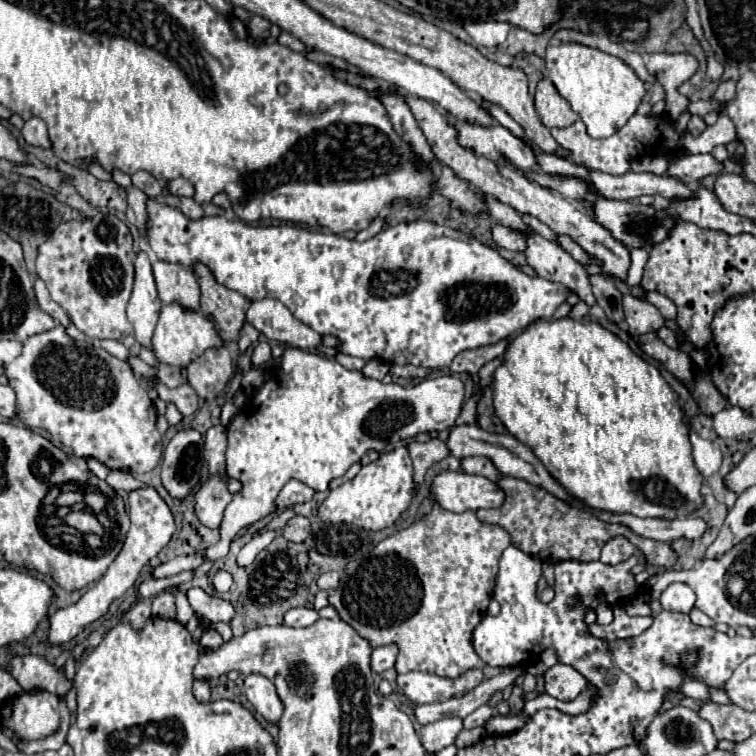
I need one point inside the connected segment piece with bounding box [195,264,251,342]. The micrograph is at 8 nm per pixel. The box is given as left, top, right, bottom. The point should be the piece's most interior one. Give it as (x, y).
(226, 309)

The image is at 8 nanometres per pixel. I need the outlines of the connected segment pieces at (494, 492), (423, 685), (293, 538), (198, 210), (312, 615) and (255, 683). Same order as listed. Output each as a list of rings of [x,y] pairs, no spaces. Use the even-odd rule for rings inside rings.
[[[451,470],[435,476],[431,496],[441,508],[451,512],[497,508],[505,500],[505,494],[489,478]]]
[[[469,670],[463,676],[451,680],[451,678],[439,678],[435,674],[427,674],[427,672],[407,672],[407,674],[399,674],[397,676],[397,686],[399,690],[413,702],[413,704],[427,704],[427,702],[443,702],[453,698],[455,694],[463,694],[469,692],[471,688],[475,688],[477,684],[483,682],[483,672],[481,670]]]
[[[293,516],[287,526],[283,528],[283,536],[289,540],[289,542],[303,542],[311,532],[311,526],[309,526],[309,520],[305,516]]]
[[[169,198],[171,202],[175,202],[175,206],[189,218],[189,220],[199,220],[203,218],[203,208],[193,200],[193,198]]]
[[[291,608],[285,612],[287,626],[311,626],[319,614],[313,608]]]
[[[249,674],[243,682],[245,696],[253,704],[253,708],[263,714],[269,722],[279,722],[279,716],[283,714],[283,704],[275,692],[275,686],[269,678],[261,674]]]

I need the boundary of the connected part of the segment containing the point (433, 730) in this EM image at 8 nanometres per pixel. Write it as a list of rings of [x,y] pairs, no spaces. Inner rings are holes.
[[[447,718],[447,720],[437,720],[435,724],[425,724],[421,728],[423,748],[429,754],[433,754],[437,750],[443,750],[445,746],[455,742],[455,738],[461,730],[463,730],[461,718]]]

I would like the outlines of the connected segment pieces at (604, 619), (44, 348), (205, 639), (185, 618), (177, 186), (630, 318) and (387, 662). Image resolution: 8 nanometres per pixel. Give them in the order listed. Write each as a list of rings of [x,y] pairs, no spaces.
[[[599,604],[595,612],[597,612],[597,624],[609,624],[613,620],[613,608],[609,604]]]
[[[63,326],[31,336],[23,344],[23,354],[5,364],[5,376],[17,394],[17,416],[27,428],[43,428],[49,432],[51,442],[64,446],[77,457],[97,458],[109,468],[127,470],[131,474],[151,472],[161,458],[161,434],[157,432],[157,410],[149,400],[147,390],[137,382],[131,366],[117,360],[103,348],[89,346],[73,340]]]
[[[203,620],[203,626],[201,628],[203,628],[203,636],[199,640],[201,648],[219,648],[219,644],[223,644],[221,634],[215,628],[211,628],[211,622],[209,620]]]
[[[173,590],[173,594],[175,594],[175,602],[177,602],[177,620],[179,620],[181,624],[187,624],[195,612],[193,612],[193,608],[189,606],[185,594],[181,594],[181,592],[177,592],[177,590]]]
[[[175,178],[167,182],[167,188],[173,196],[193,196],[193,186],[185,178]]]
[[[625,294],[623,310],[625,310],[627,328],[633,336],[645,334],[645,332],[657,332],[659,328],[665,326],[665,318],[653,304],[643,302],[631,294]]]
[[[393,644],[391,646],[379,646],[371,654],[371,670],[381,674],[381,672],[393,668],[395,660],[397,660],[397,648]]]

